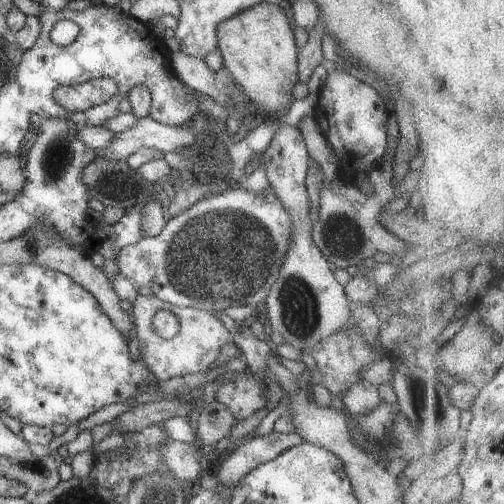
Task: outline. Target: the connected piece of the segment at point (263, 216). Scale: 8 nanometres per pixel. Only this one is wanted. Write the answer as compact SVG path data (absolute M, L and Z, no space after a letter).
M238 184L236 188L226 189L221 193L214 193L198 200L184 212L172 217L164 225L160 234L153 237L144 237L130 246L124 246L124 248L122 248L118 253L115 261L120 269L120 274L133 281L137 287L150 286L154 290L153 294L158 298L179 307L192 307L201 311L216 312L230 307L241 307L242 305L260 306L269 295L272 285L278 278L281 266L284 264L284 259L286 258L289 249L289 239L293 233L291 228L292 219L290 211L276 196L275 190L272 186L267 187L261 194L256 194L256 192L248 191L245 187L242 187L242 184Z

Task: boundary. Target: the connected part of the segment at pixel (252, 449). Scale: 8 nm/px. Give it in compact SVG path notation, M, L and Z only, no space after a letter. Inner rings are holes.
M272 431L270 434L252 435L234 444L232 453L222 462L217 473L219 484L235 487L251 470L302 442L304 440L297 432Z

